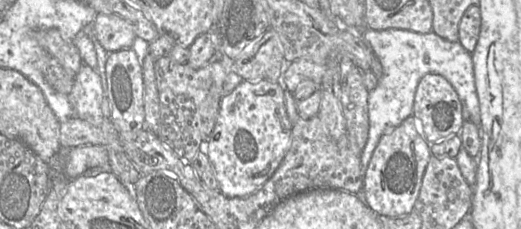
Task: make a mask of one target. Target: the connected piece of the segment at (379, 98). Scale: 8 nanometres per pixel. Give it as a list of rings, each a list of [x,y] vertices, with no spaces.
[[[365,28],[363,38],[369,43],[383,67],[382,76],[377,86],[370,91],[368,98],[369,136],[361,154],[363,177],[381,137],[413,115],[417,86],[426,74],[439,74],[446,78],[459,96],[464,121],[470,121],[480,128],[481,112],[473,58],[459,41],[450,42],[434,32],[421,34],[406,29]]]

